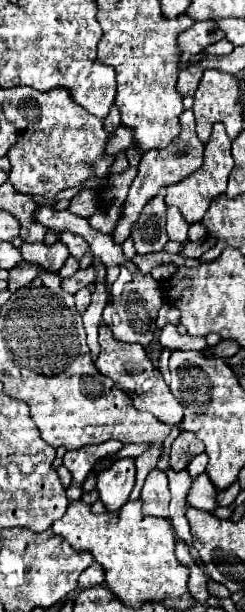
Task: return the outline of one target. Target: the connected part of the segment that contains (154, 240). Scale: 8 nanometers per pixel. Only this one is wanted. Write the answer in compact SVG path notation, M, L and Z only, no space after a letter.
M161 190L147 208L143 208L143 216L135 222L135 228L131 232L131 238L135 242L137 254L151 254L161 252L165 244L169 242L169 236L165 232L165 202L163 202L165 190Z

